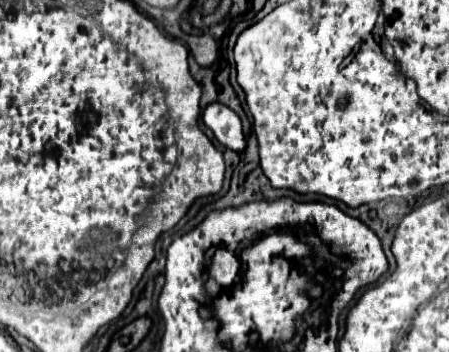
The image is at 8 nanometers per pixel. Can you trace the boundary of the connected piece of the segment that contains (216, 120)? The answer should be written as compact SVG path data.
M211 103L203 111L203 121L205 125L213 131L215 139L225 145L227 149L243 153L247 147L247 139L241 129L241 119L237 117L235 111L221 103Z

